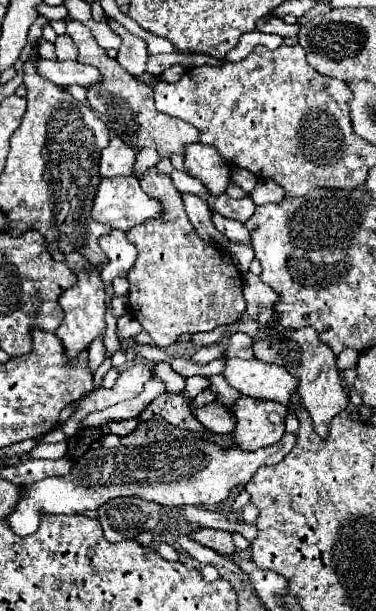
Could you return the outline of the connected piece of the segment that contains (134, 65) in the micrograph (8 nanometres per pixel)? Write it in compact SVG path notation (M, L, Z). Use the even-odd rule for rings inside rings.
M105 17L105 23L123 37L123 45L117 53L117 63L127 71L131 73L133 77L145 73L145 63L147 63L147 45L145 41L141 41L139 37L131 35L121 23L117 23L113 17Z

